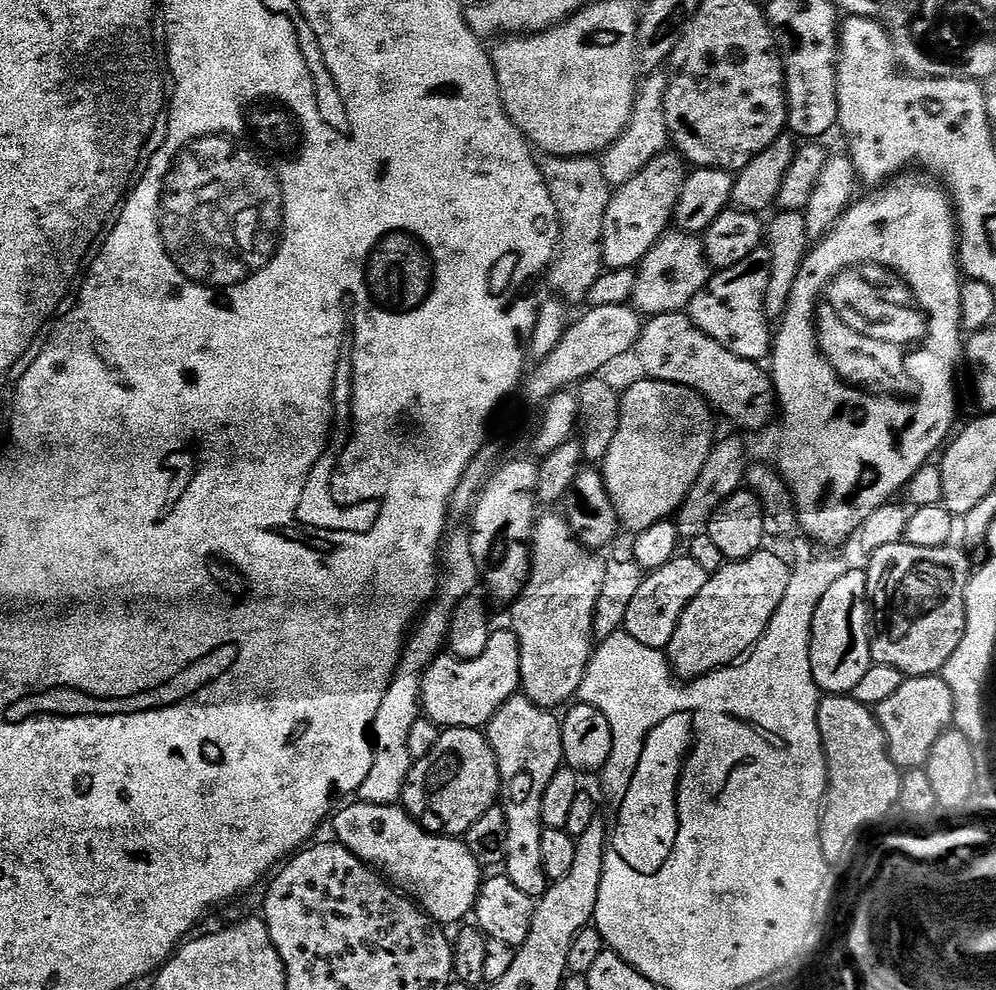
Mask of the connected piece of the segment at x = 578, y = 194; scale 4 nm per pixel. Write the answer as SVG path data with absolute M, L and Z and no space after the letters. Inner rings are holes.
M554 156L542 164L544 181L560 219L558 251L546 272L557 297L583 301L590 286L605 271L602 226L606 222L606 206L610 206L613 185L608 183L604 164L591 156Z

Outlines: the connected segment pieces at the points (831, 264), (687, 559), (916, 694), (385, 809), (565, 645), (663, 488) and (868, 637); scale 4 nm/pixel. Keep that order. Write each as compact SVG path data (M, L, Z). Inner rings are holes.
M901 174L895 177L891 183L873 191L876 193L873 196L866 197L865 200L863 198L857 199L852 207L848 209L847 214L825 234L824 239L809 251L808 256L802 262L802 270L798 270L793 289L790 291L789 304L786 306L784 315L778 324L780 329L777 327L774 332L774 343L770 353L770 365L772 364L770 375L778 401L779 415L780 412L784 415L784 426L782 425L779 429L778 471L784 477L784 483L787 484L792 492L792 500L796 503L796 515L802 532L804 528L806 535L813 536L816 540L821 540L821 542L816 542L824 546L832 546L828 544L844 544L851 536L853 539L859 533L860 527L866 522L866 518L870 518L870 514L874 514L874 510L878 510L883 504L889 503L895 497L892 496L895 492L903 493L914 478L914 474L918 474L920 467L933 459L932 455L936 451L936 455L941 451L942 445L954 432L952 423L956 420L956 363L959 360L961 363L962 360L962 325L960 322L962 318L962 294L960 293L962 269L958 259L956 210L952 203L952 197L948 195L943 187L937 186L931 179L925 178L923 175L920 175L921 177L908 175L912 174ZM884 268L897 272L908 283L909 289L894 273L887 272ZM827 288L828 301L821 306L820 313L816 316L816 303L819 302L820 295ZM912 296L920 303L921 310L928 315L928 328L932 332L928 332L927 326L924 325L923 314L912 305ZM839 340L849 340L852 343L852 352L846 345L839 344ZM835 367L900 367L902 371L908 372L910 379L916 380L916 397L913 400L895 400L892 396L871 396L870 393L863 392L860 388L851 388L836 373Z
M687 554L677 555L675 560L666 562L666 566L658 571L647 573L638 586L638 594L634 594L634 599L630 602L630 610L626 610L623 631L642 642L642 646L667 649L670 638L674 638L674 630L678 630L678 622L686 606L690 606L690 602L698 598L698 590L706 586L709 575Z
M943 675L910 676L892 697L877 704L874 711L888 743L890 758L897 768L923 769L934 750L934 742L938 742L942 733L953 727L954 698Z
M355 802L335 813L335 839L351 850L358 859L384 875L397 889L410 897L432 920L440 925L461 923L473 913L482 883L481 865L470 854L461 839L445 837L425 831L399 805L372 804Z
M560 514L541 515L537 519L530 551L532 571L528 573L528 585L511 605L510 628L520 643L523 695L540 708L556 710L559 704L567 705L577 695L592 658L592 623L598 594L602 594L606 564L577 540L565 517Z
M639 378L628 389L623 389L620 398L620 425L610 450L602 461L602 473L610 502L617 512L619 527L625 533L635 534L654 526L658 522L675 517L680 510L680 503L690 494L706 458L712 450L713 409L704 397L670 382Z
M846 570L842 578L838 578L838 582L834 582L826 594L822 594L822 602L818 602L818 610L814 610L810 662L817 689L821 693L834 696L852 693L854 686L858 686L858 681L866 675L866 670L873 666L873 635L868 573L864 570Z

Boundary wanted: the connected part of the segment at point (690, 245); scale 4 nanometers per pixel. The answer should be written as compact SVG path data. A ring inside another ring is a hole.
M669 230L644 256L636 268L636 285L631 303L645 317L667 312L684 312L693 298L707 286L710 265L704 254L704 241L699 235Z

